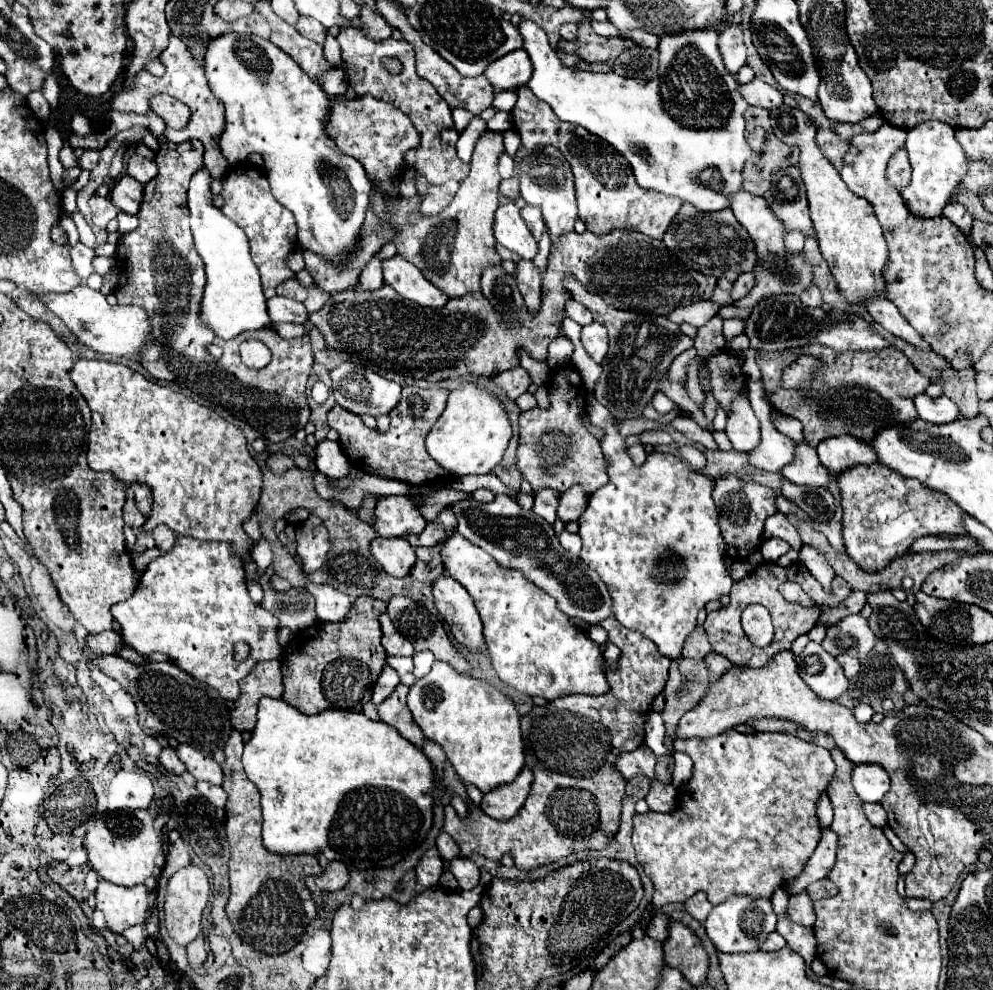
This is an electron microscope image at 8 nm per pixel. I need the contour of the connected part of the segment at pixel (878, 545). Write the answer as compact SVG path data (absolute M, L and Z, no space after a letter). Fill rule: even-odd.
M876 462L870 466L854 466L848 468L846 472L838 474L838 484L842 490L842 536L844 536L844 546L848 556L860 564L862 570L866 572L880 572L890 564L896 556L902 556L916 538L926 536L926 534L966 534L966 528L962 526L962 510L946 498L946 494L928 488L916 478L904 478L896 470Z

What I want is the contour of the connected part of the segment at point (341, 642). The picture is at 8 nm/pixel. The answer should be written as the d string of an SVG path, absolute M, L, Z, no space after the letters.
M360 596L344 620L314 622L312 626L296 632L280 656L284 676L282 698L288 704L294 704L302 714L318 714L324 710L362 712L362 706L372 698L372 688L386 664L378 620L384 612L386 602Z

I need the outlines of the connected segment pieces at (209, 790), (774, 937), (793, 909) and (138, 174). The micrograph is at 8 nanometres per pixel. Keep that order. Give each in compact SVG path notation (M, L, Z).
M198 782L198 790L204 798L208 798L218 810L224 810L224 804L226 804L226 790L222 786L216 786L216 784L210 784L210 782Z
M772 932L772 934L766 938L766 942L760 946L760 950L780 950L784 944L786 944L786 940L784 940L778 932Z
M806 892L792 894L792 896L790 896L788 908L786 908L786 916L788 916L792 922L802 924L802 926L812 926L812 924L814 924L816 914L814 914L812 900L808 898Z
M134 154L134 156L128 160L128 174L134 176L138 182L146 184L146 182L150 182L150 180L158 174L158 168L156 168L154 162L150 162L150 160Z

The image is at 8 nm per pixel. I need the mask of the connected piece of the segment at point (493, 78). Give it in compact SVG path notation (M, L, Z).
M514 50L506 54L506 58L498 58L492 62L484 76L490 80L494 90L512 90L524 86L532 76L532 60L526 50Z

